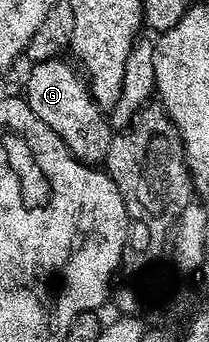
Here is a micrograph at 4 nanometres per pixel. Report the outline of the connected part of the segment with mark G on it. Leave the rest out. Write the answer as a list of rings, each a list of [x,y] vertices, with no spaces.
[[[64,59],[38,61],[31,66],[28,82],[24,85],[22,96],[28,102],[30,111],[66,143],[66,147],[76,158],[86,165],[99,166],[106,159],[106,151],[110,151],[110,143],[114,129],[108,126],[104,118],[105,110],[96,104],[81,70],[75,64],[67,65]]]

